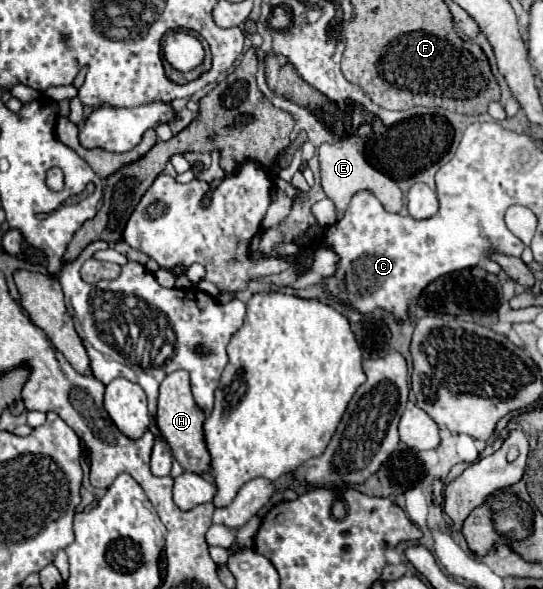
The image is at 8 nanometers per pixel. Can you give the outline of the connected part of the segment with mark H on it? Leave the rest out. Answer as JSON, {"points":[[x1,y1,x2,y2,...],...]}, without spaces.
{"points":[[176,370,164,378,160,384,160,396,158,396,158,418,156,424,164,436,164,440,170,444,174,458,184,468,184,472,192,474,206,474,210,472,210,452,204,442,204,412,194,402,194,396,190,392,190,376,186,370]]}

